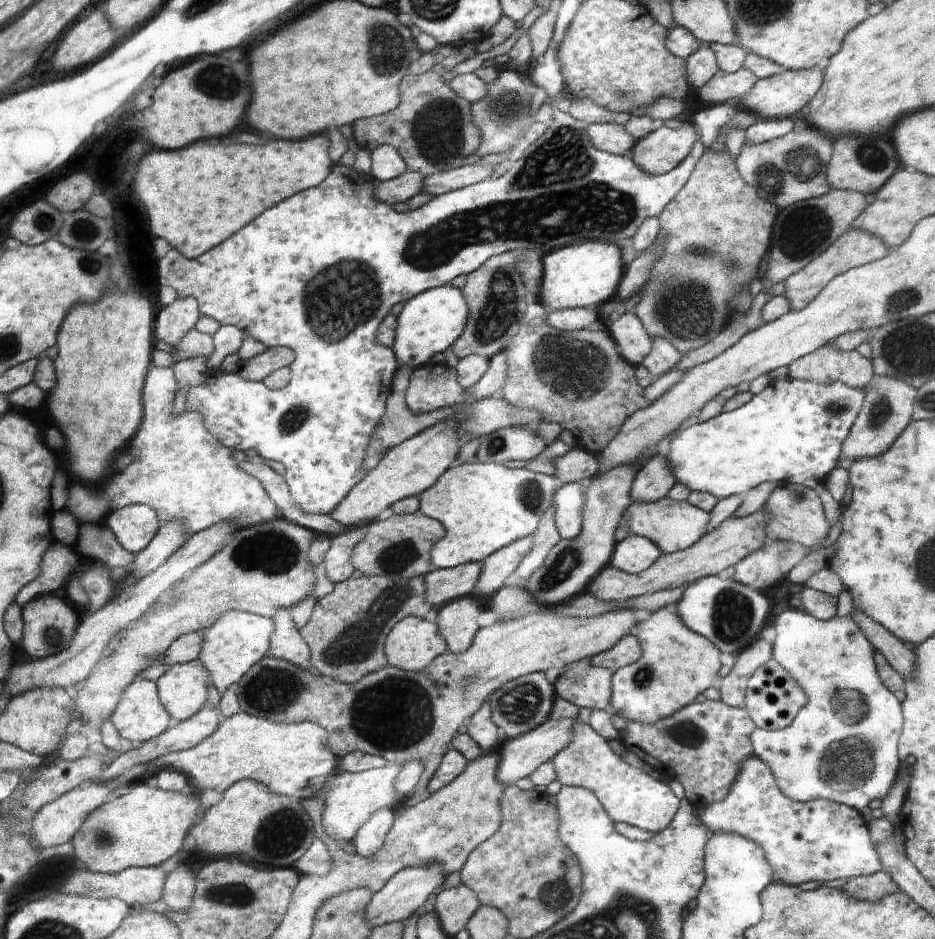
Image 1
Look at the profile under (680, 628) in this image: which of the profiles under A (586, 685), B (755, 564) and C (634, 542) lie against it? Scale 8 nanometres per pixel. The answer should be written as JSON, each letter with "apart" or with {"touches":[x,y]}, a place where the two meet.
{"A":{"touches":[612,691]},"B":"apart","C":"apart"}

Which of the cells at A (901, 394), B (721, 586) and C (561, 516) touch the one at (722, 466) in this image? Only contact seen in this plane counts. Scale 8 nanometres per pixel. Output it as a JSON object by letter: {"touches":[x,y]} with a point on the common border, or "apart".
{"A":{"touches":[852,426]},"B":"apart","C":"apart"}

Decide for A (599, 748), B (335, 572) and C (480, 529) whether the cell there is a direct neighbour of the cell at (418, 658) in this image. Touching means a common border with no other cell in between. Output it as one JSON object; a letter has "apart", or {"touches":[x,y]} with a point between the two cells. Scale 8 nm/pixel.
{"A":"apart","B":"apart","C":"apart"}

